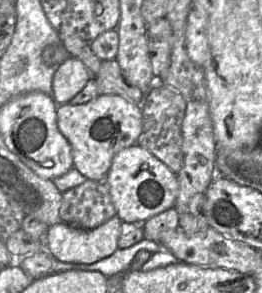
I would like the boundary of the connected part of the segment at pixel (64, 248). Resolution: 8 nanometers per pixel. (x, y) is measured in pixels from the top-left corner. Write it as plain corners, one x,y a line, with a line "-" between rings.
114,216
95,229
84,230
61,221
48,228
46,249
62,262
97,262
118,248
122,222
118,216

